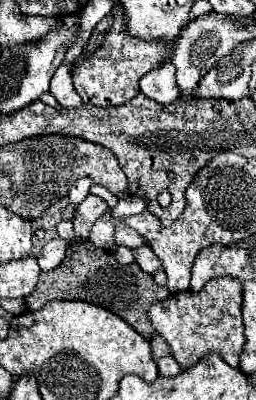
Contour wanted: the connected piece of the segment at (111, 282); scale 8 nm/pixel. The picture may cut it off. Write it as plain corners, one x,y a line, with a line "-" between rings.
72,241
66,249
64,261
56,269
40,273
36,289
26,297
26,305
28,305
28,309
34,311
54,299
80,299
80,301
88,301
88,303
106,307
108,311
114,311
118,317
128,321
144,339
148,339
152,345
154,359
160,359
160,357
170,355
170,345
164,343
164,339
154,331
154,327
148,319
148,309
154,303
166,299
168,295
170,295
170,291
166,287
156,285
154,277
150,273
144,273
138,263
120,265
114,259
114,255
106,249
94,247
94,243
90,243
90,241
84,241
84,243

